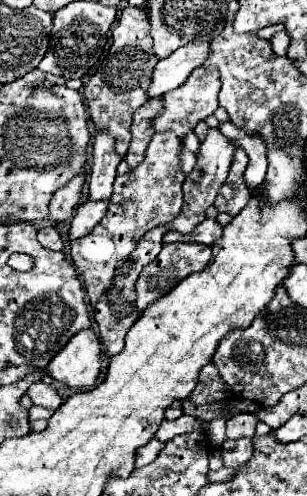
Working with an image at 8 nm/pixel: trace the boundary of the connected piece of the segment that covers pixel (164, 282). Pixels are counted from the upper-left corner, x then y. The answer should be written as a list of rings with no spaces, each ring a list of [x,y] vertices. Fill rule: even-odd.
[[[168,243],[168,245],[162,245],[162,251],[158,253],[158,257],[148,263],[142,273],[140,273],[140,279],[138,279],[138,285],[136,285],[136,305],[140,311],[144,311],[152,301],[160,299],[162,295],[166,295],[166,291],[170,291],[176,283],[180,283],[184,277],[196,273],[196,271],[202,271],[212,259],[212,251],[208,245],[204,243]]]

